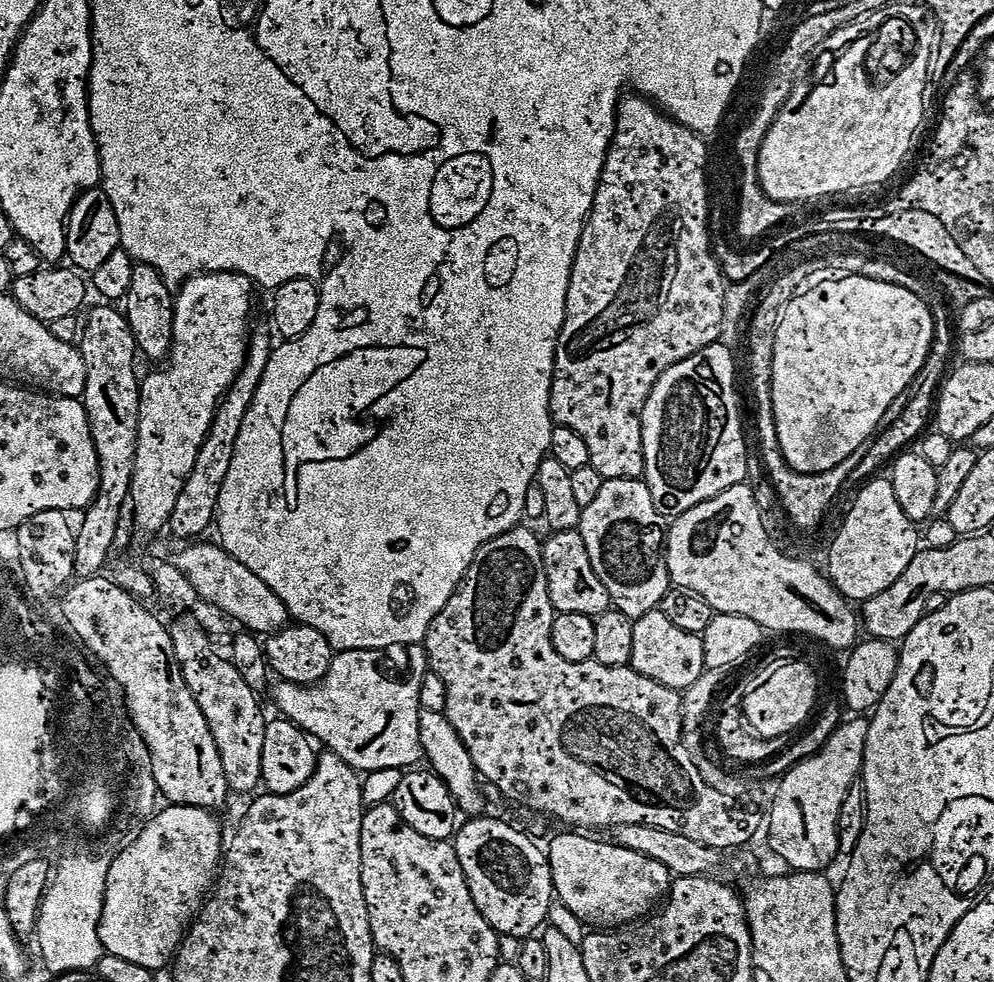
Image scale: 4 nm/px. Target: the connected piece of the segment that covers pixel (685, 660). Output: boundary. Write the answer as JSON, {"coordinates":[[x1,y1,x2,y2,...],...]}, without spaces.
{"coordinates":[[663,610,647,612,634,622,633,654,631,668,638,674,683,694,702,674,704,667,704,637,686,634,666,618]]}

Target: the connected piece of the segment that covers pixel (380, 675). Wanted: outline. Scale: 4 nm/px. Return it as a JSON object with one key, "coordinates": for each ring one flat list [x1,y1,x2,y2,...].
{"coordinates":[[399,644,374,650,336,652,326,674,314,685,277,683,276,708,281,717,298,725,309,737,324,743,323,747,345,760,357,773,374,770,411,769,421,763,420,751,420,691,424,675,429,675,428,653,419,644]]}

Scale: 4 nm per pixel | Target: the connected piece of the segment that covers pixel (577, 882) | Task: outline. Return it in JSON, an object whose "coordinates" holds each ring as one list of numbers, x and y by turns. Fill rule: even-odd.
{"coordinates":[[576,830,565,833,554,837,552,845,546,848,554,896,559,903,560,900,564,903,570,915,589,924,589,929,615,930,631,926,645,919,667,897,674,877,662,862,654,862,654,858,646,858,646,854,626,850,607,839,591,840,588,837,591,835]]}

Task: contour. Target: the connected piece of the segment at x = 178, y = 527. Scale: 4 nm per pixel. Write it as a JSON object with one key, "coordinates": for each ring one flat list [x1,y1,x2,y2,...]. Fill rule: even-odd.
{"coordinates":[[260,332,251,337,248,342,248,357,244,360,244,365,240,371,236,373,236,381,228,387,224,394,224,399,219,401,216,406,216,412,213,414,212,425,205,436,205,441,202,442,202,448,198,450,198,456,194,462,194,468,190,474,188,481,182,486,182,492,178,494,178,502,174,502,174,512,170,514,166,528,170,533,180,539,180,542,196,542,201,539,200,536,207,528,213,527,216,518,216,507,218,506,218,498,220,497,220,487,226,478,226,474,230,472,230,462,234,454,234,446,238,434,242,430,242,422,246,418,246,410,250,406,250,402,254,402,254,394,258,390,258,382,262,382,262,374,266,374,266,366,272,357,274,341,267,336,266,333]]}

